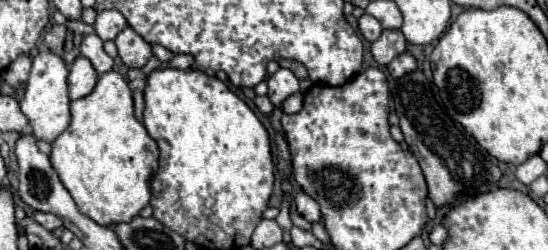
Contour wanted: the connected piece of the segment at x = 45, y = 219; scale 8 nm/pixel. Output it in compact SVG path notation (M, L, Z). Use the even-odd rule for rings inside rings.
M34 212L34 218L40 226L48 228L48 230L56 230L56 228L62 228L62 220L58 220L58 216L54 214L46 214L46 212Z

